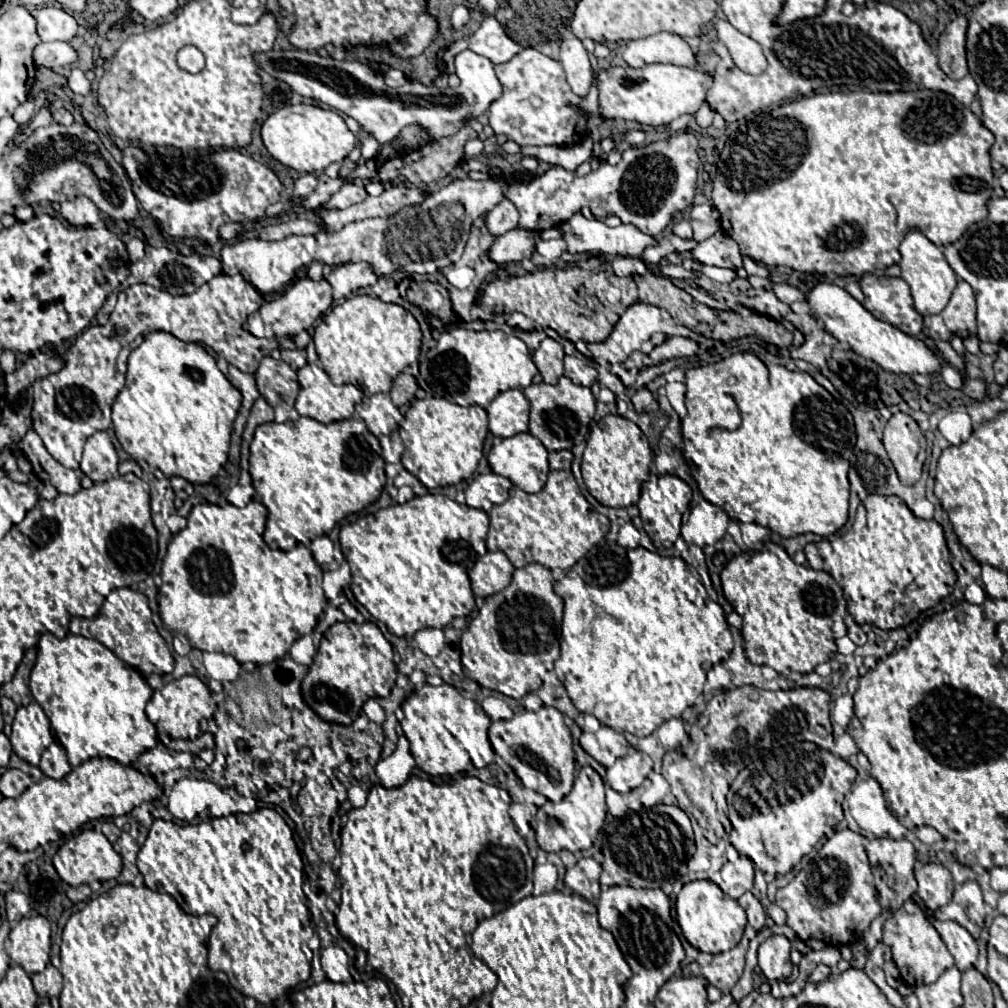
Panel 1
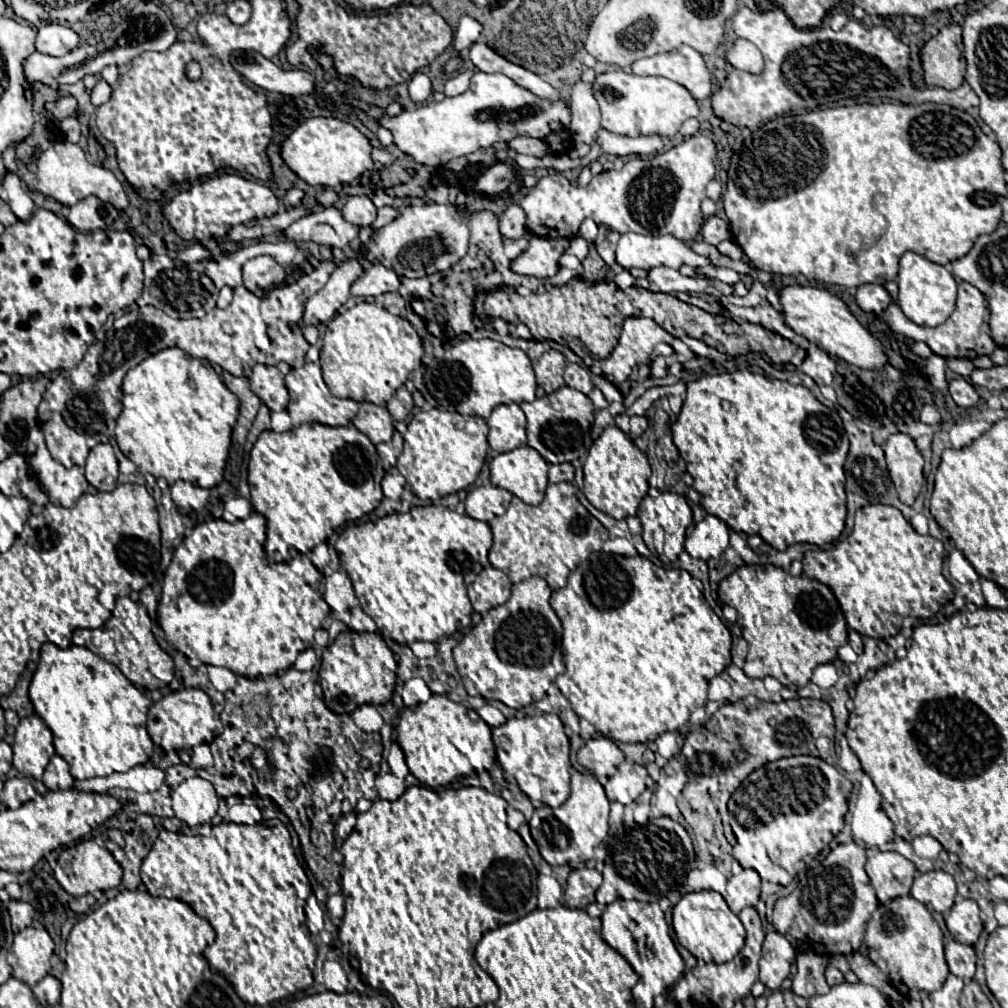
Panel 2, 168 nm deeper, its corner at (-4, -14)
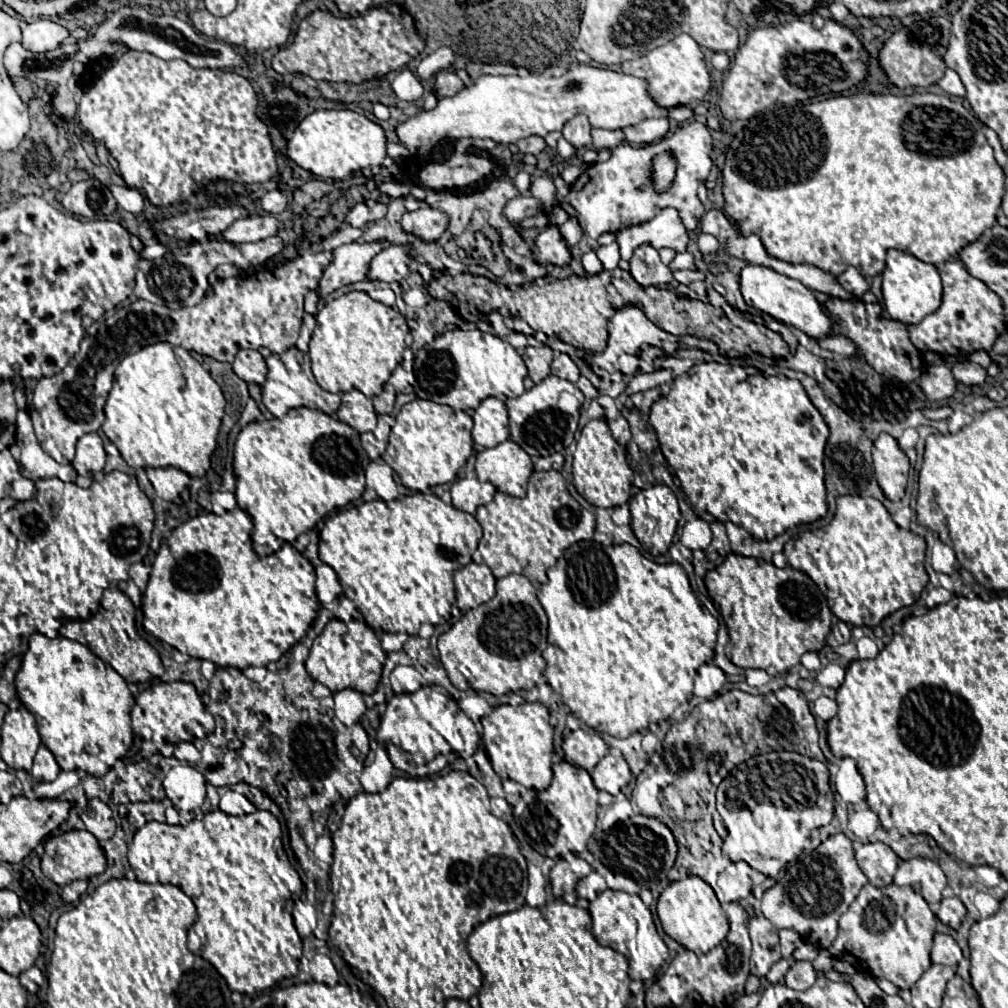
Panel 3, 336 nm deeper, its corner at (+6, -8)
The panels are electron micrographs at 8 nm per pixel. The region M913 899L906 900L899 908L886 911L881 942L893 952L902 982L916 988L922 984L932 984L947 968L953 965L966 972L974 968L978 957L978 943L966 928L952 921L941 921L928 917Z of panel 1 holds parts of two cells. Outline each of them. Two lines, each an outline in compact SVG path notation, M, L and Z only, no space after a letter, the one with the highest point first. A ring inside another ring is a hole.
M913 899L906 900L899 908L886 911L881 942L893 952L891 960L895 963L902 982L916 988L922 984L932 984L947 968L955 964L941 936L933 923Z
M929 917L929 921L933 923L948 952L953 956L956 968L962 973L974 968L978 957L978 943L974 936L957 922L941 921L934 917Z

